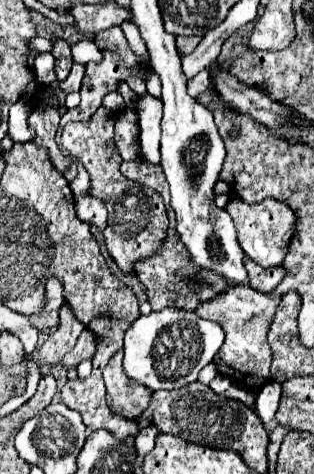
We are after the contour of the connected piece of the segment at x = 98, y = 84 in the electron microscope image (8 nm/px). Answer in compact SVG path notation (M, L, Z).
M104 49L102 55L104 55L104 59L100 63L86 65L84 83L80 89L82 101L76 109L70 109L64 113L60 125L68 123L68 121L86 121L88 117L92 117L96 113L96 109L100 107L102 97L110 91L116 91L118 85L124 83L130 75L136 75L142 81L146 81L154 73L148 65L140 65L138 69L128 69L114 51Z

